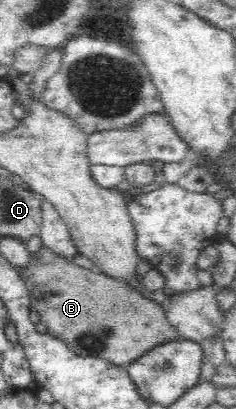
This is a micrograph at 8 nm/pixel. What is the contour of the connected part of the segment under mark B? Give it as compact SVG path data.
M46 247L38 254L30 254L28 266L16 268L26 285L31 307L36 310L39 321L47 326L47 333L61 340L70 350L80 355L103 358L119 367L127 367L160 343L180 339L167 319L165 305L162 307L151 298L146 298L131 286L118 282L102 272L82 268L69 258L56 255Z

